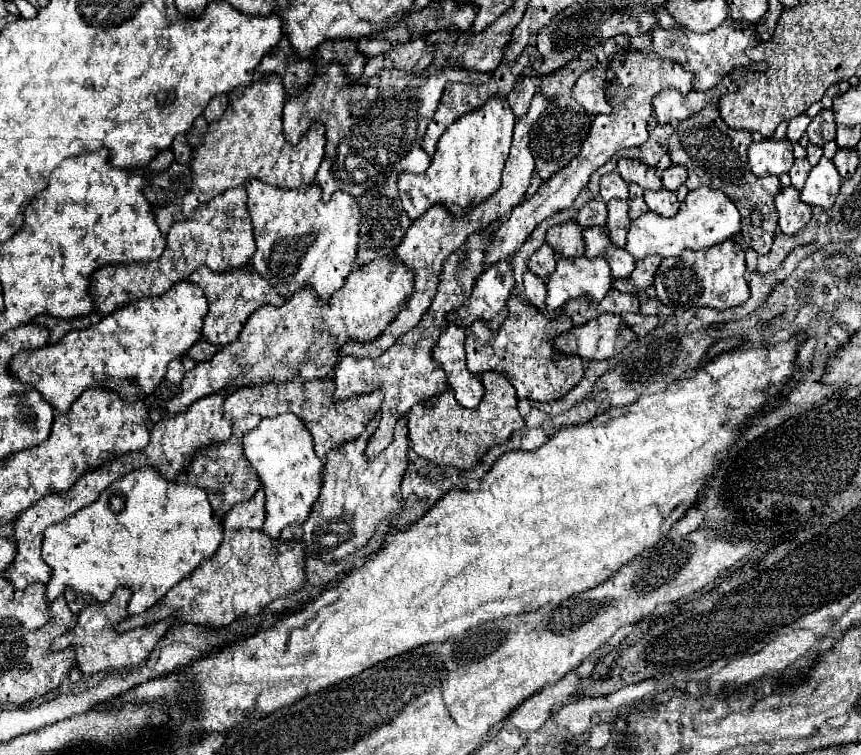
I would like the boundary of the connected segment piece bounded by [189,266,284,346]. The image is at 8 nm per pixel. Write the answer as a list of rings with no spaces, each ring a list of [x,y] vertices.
[[[201,266],[199,270],[195,270],[195,274],[191,274],[189,282],[199,286],[207,298],[209,312],[203,320],[201,334],[203,334],[203,340],[207,340],[209,344],[215,344],[215,346],[227,346],[227,344],[235,342],[243,324],[259,306],[273,304],[273,306],[280,307],[284,304],[281,296],[275,290],[271,290],[271,286],[255,270],[251,270],[251,266],[245,266],[243,270],[221,272],[221,274],[207,270],[207,266]]]

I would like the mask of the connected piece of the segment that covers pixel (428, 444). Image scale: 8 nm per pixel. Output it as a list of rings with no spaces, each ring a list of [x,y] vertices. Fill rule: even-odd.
[[[483,372],[481,382],[485,386],[485,394],[479,406],[473,410],[461,408],[451,390],[439,394],[439,398],[435,398],[429,406],[413,406],[413,410],[407,414],[407,428],[415,454],[441,466],[473,470],[479,464],[481,452],[507,444],[513,438],[513,432],[523,430],[525,420],[517,412],[515,388],[507,382],[507,378],[497,372]]]

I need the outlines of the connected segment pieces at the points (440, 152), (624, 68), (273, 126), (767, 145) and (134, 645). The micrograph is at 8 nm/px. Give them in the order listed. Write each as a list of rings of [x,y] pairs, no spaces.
[[[491,96],[479,110],[465,114],[451,124],[439,140],[429,168],[423,174],[399,176],[399,196],[409,218],[419,218],[435,204],[445,206],[455,216],[463,216],[469,208],[479,206],[479,202],[495,194],[495,190],[499,190],[501,172],[509,154],[513,126],[515,116],[509,104],[495,96]]]
[[[627,52],[627,58],[623,64],[611,64],[607,72],[609,80],[617,78],[617,82],[611,82],[611,92],[607,94],[607,102],[611,102],[613,112],[611,114],[597,114],[591,122],[589,136],[583,140],[581,154],[577,154],[559,174],[553,174],[547,182],[543,182],[537,190],[537,194],[529,200],[525,200],[521,206],[517,206],[511,214],[509,220],[503,220],[499,230],[495,232],[495,238],[491,238],[491,246],[485,252],[483,266],[489,268],[495,262],[509,260],[517,250],[525,244],[529,234],[549,216],[555,212],[561,212],[565,208],[571,208],[579,192],[587,186],[591,174],[601,168],[617,150],[621,148],[631,148],[631,146],[641,146],[647,140],[647,120],[653,116],[653,104],[651,100],[665,88],[677,88],[681,94],[687,94],[691,90],[691,80],[693,74],[685,72],[679,64],[673,64],[669,60],[661,60],[655,54],[643,56],[641,52]]]
[[[265,76],[247,88],[229,92],[229,104],[217,122],[211,122],[201,146],[193,150],[191,166],[191,190],[175,202],[163,202],[153,206],[153,216],[163,234],[177,222],[187,220],[199,206],[223,194],[233,186],[243,186],[249,178],[257,178],[275,188],[301,188],[315,180],[315,172],[325,154],[323,126],[311,126],[309,134],[301,138],[297,146],[285,140],[283,130],[283,84],[279,76]]]
[[[765,138],[761,142],[753,142],[747,152],[747,162],[755,176],[781,176],[787,174],[793,166],[793,144],[783,140]]]
[[[117,588],[113,596],[107,602],[95,602],[89,606],[83,606],[83,610],[77,614],[77,624],[73,630],[69,630],[63,636],[57,636],[51,644],[51,652],[59,652],[65,648],[75,650],[75,662],[81,674],[95,674],[95,672],[109,672],[109,668],[125,668],[125,666],[139,666],[147,660],[153,646],[159,642],[159,638],[137,638],[137,628],[129,632],[115,632],[113,624],[127,618],[127,604],[131,598],[129,588]]]

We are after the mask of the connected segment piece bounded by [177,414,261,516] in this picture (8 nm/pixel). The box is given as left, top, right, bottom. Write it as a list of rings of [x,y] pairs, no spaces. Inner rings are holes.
[[[249,414],[241,420],[237,420],[233,424],[233,434],[227,442],[211,444],[211,446],[203,448],[201,454],[197,458],[193,458],[193,462],[187,466],[187,470],[177,476],[177,482],[187,482],[187,484],[195,484],[195,486],[203,488],[209,494],[211,506],[217,512],[217,516],[225,516],[231,510],[231,506],[251,500],[259,488],[259,478],[257,478],[255,470],[251,470],[251,466],[243,458],[243,446],[241,446],[243,436],[249,430],[253,430],[259,422],[261,422],[261,416],[255,416],[255,414]]]

